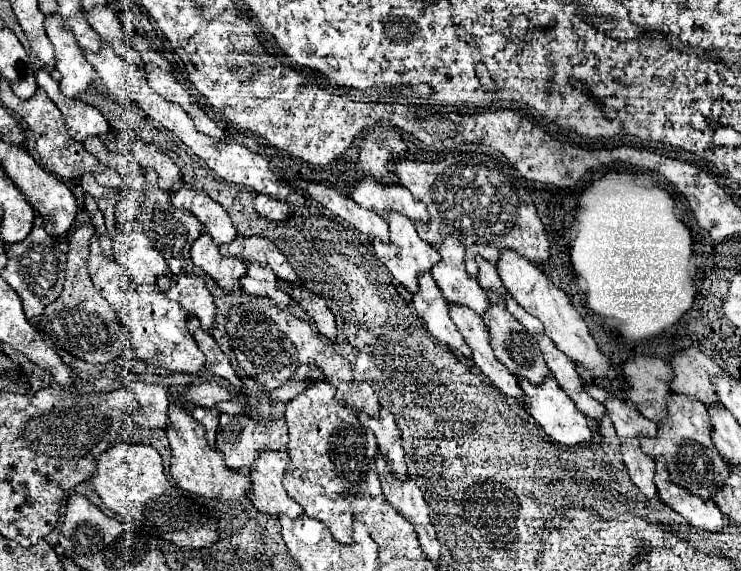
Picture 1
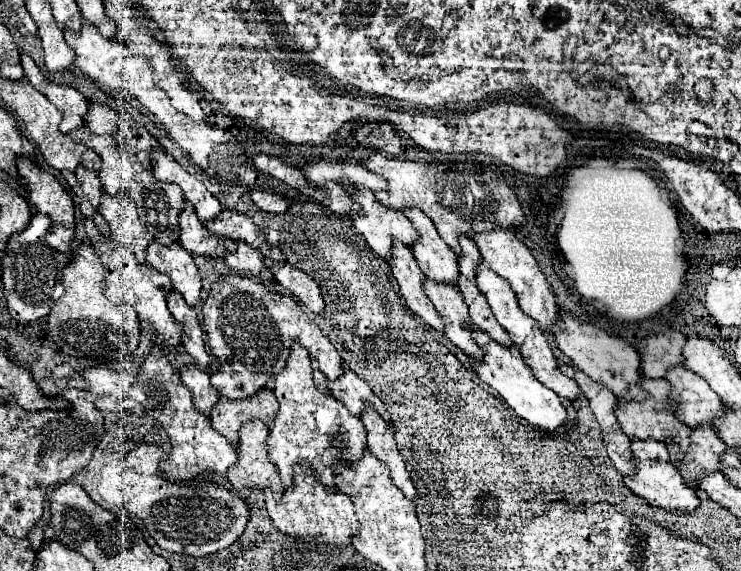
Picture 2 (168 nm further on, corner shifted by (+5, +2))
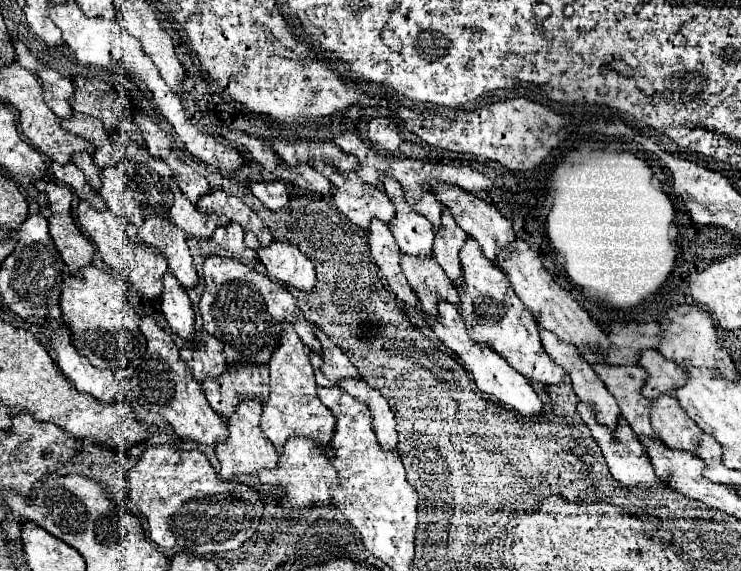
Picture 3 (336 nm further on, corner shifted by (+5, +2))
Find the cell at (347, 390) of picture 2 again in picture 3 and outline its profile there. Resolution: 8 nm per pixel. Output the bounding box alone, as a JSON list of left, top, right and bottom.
[310,330,360,388]

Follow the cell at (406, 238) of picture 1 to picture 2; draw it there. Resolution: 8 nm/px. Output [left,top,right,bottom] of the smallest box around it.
[352,188,418,262]

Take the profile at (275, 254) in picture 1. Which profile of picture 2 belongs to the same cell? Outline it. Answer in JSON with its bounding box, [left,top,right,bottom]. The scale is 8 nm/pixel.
[206,208,284,262]

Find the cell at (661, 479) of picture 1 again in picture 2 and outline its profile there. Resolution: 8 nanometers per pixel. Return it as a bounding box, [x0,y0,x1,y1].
[624,440,700,512]

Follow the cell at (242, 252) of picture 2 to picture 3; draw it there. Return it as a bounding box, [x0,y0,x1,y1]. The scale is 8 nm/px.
[214,224,246,258]

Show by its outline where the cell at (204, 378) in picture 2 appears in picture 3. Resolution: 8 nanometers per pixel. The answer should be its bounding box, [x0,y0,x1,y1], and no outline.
[180,330,226,382]

